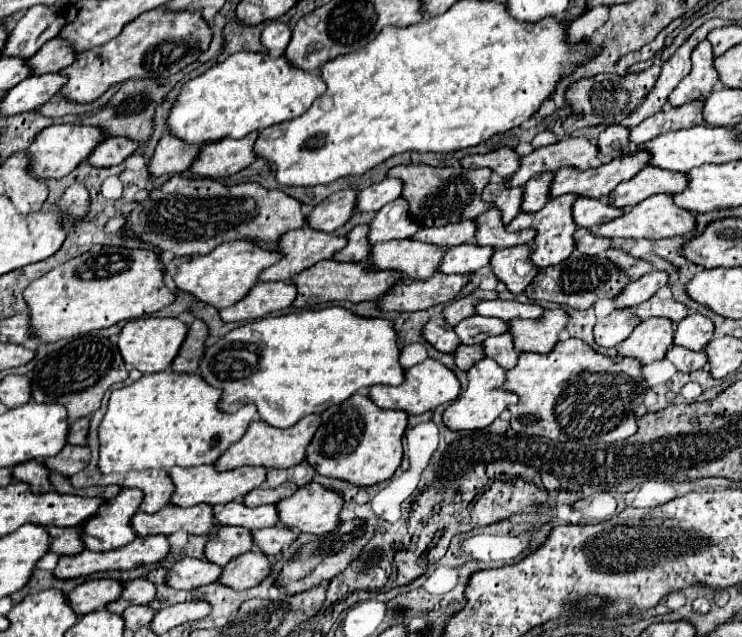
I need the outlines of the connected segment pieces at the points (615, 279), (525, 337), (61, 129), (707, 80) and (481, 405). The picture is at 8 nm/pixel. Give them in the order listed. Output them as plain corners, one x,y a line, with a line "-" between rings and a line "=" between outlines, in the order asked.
573,251
567,261
539,269
537,277
527,285
525,295
531,301
553,301
557,305
569,305
573,309
589,309
597,299
613,299
615,293
623,291
627,281
629,279
615,265
611,265
611,261
591,255
583,257
581,253
=
563,309
543,311
539,319
513,319
507,321
507,331
513,337
513,345
517,351
533,351
533,353
549,353
557,343
557,333
565,327
567,315
=
61,123
51,125
43,129
37,139
31,143
29,153
33,157
33,175
39,179
61,179
69,175
79,163
83,163
93,149
107,139
107,131
101,127
89,127
89,125
73,125
73,123
=
701,41
691,53
691,73
669,93
669,105
681,107
689,101
695,101
701,95
711,93
711,89
717,83
715,69
711,69
711,59
711,43
=
483,359
483,361
475,363
467,373
467,379
469,379
467,389
463,393
459,393
459,397
443,413
445,427
451,431
463,431
463,429
475,431
475,429
485,429
487,425
491,425
509,405
513,405
517,401
515,393
507,393
507,391
499,389
499,385
503,385
503,375
505,375
505,369
499,369
499,365
495,365
495,361

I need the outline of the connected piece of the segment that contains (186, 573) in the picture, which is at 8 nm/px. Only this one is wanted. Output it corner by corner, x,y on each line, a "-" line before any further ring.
185,557
169,569
165,581
173,589
191,591
207,583
215,583
219,579
219,573
221,573
219,565
211,565
209,561
203,561
203,559

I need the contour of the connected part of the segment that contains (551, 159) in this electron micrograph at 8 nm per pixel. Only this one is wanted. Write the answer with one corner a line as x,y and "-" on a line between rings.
563,137
553,145
533,149
529,155
521,157
519,171
515,171
505,185
523,187
531,177
545,171
557,171
561,167
575,167
581,171
599,167
601,161
597,159
597,151
599,149
595,149
595,145
585,137

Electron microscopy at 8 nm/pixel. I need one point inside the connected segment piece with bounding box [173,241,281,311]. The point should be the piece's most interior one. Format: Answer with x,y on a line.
220,278

